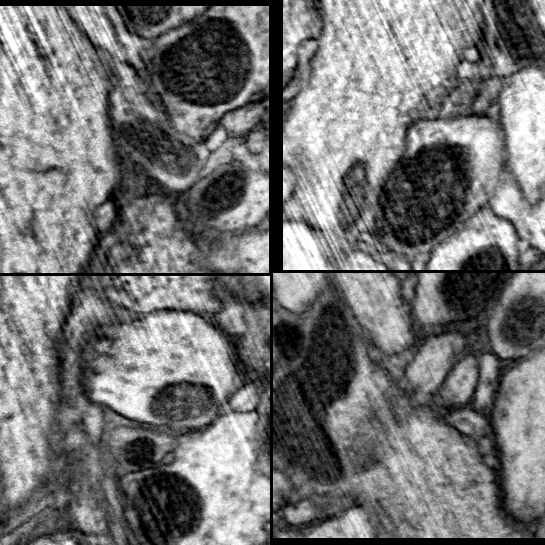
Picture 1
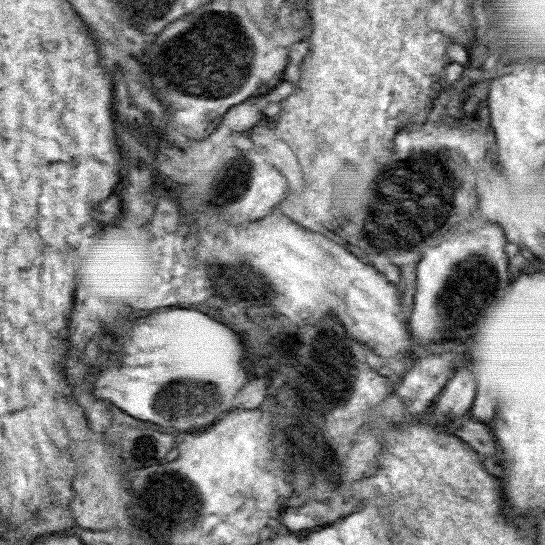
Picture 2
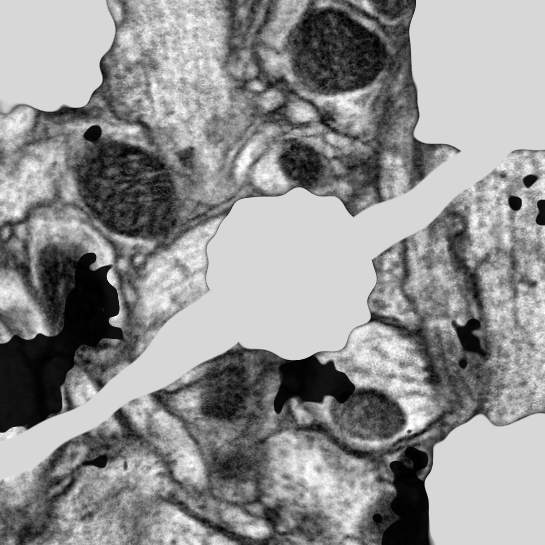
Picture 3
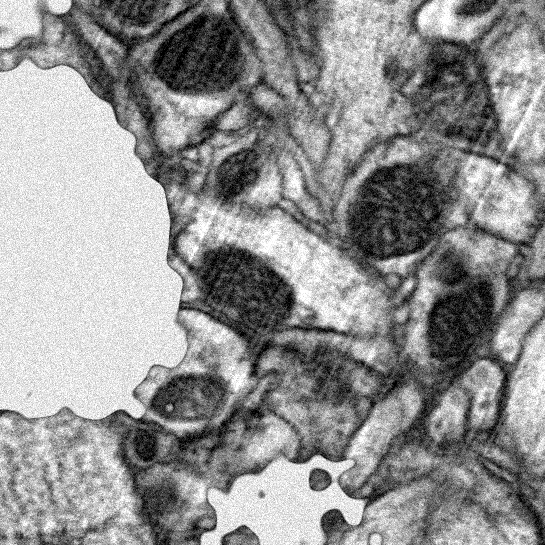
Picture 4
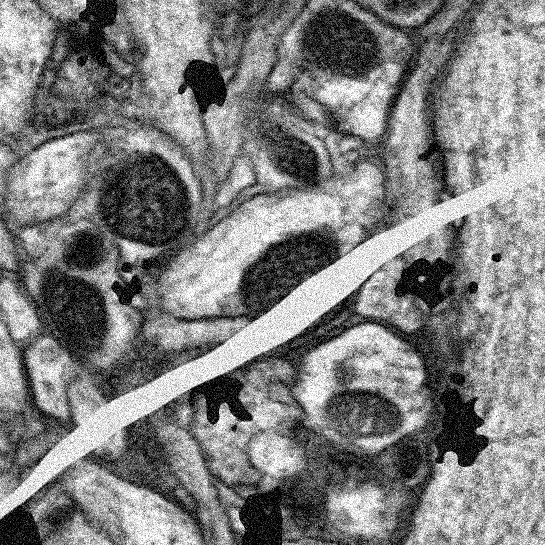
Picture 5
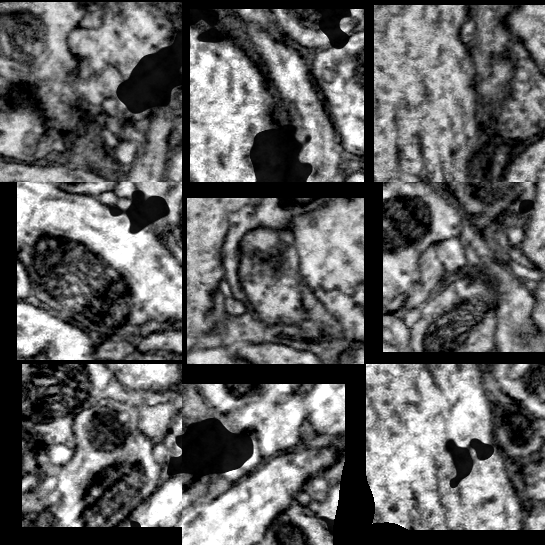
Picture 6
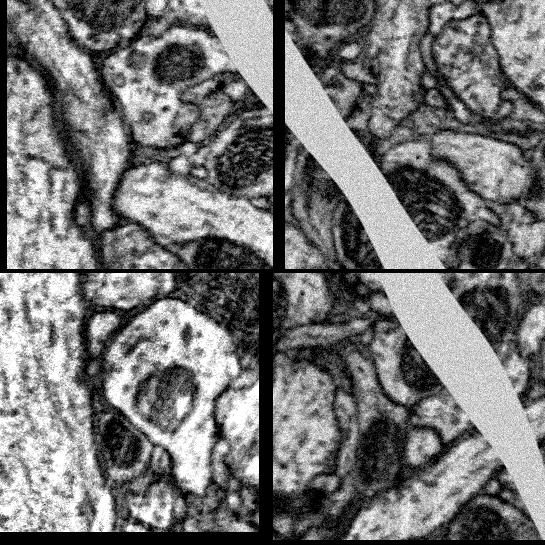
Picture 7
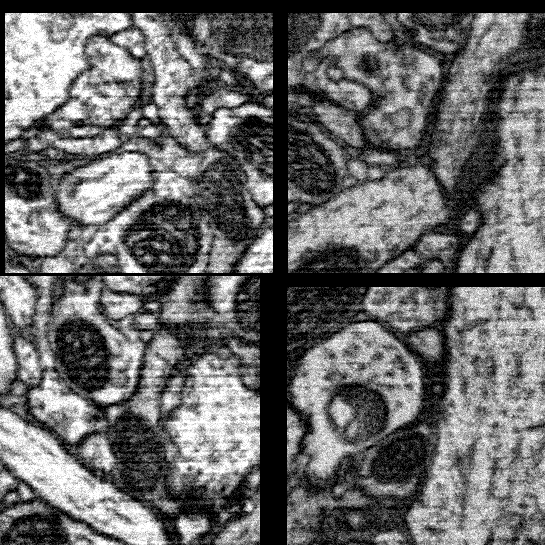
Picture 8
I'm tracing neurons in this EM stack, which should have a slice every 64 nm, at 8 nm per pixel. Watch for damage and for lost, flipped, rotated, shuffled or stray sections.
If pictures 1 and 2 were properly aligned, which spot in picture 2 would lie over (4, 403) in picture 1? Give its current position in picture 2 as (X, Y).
(7, 400)

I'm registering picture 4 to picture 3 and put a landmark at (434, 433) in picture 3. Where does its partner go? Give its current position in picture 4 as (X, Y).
(119, 419)

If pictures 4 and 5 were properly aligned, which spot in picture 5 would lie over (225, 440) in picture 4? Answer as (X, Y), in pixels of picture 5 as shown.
(328, 454)

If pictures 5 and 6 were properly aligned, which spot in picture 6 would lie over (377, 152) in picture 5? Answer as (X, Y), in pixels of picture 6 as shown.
(351, 169)

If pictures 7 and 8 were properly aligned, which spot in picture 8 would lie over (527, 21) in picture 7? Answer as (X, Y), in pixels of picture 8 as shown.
(42, 44)

